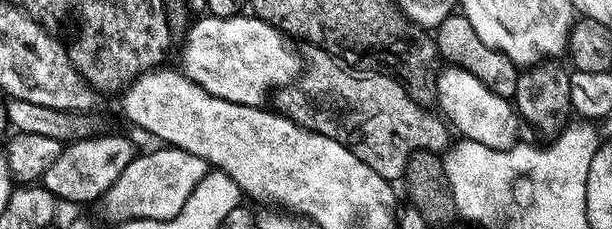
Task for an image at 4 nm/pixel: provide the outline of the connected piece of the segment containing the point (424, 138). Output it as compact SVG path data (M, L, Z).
M312 47L309 52L308 61L306 57L302 74L298 79L298 83L304 86L304 91L280 89L275 92L274 107L279 114L286 116L287 119L293 119L297 125L305 127L307 131L317 131L320 135L338 141L343 147L348 147L350 153L354 153L354 157L370 165L374 173L389 181L403 180L406 161L416 151L440 153L449 146L449 124L429 108L415 104L410 99L407 89L397 79L391 79L389 75L379 73L357 73L341 63L335 55L329 51L323 51L320 47Z

